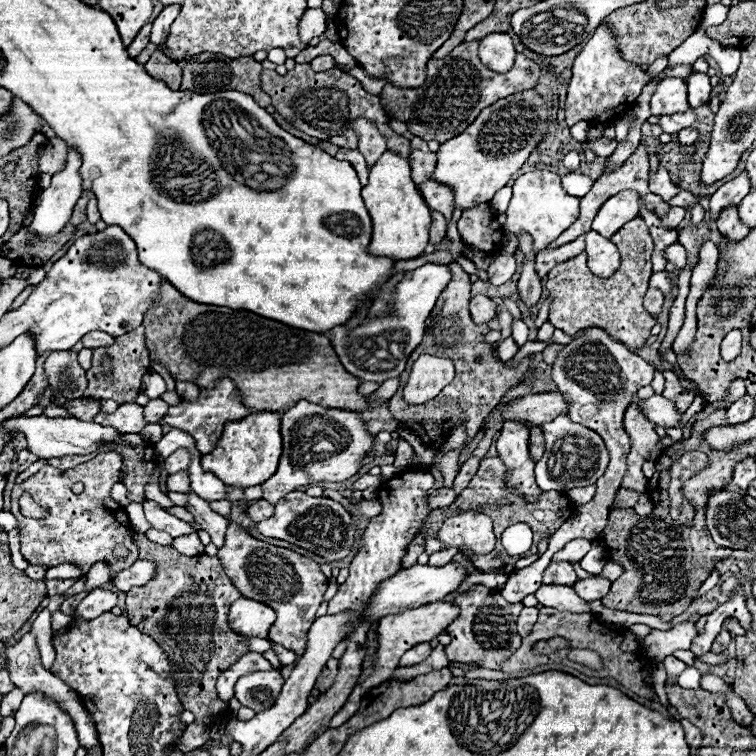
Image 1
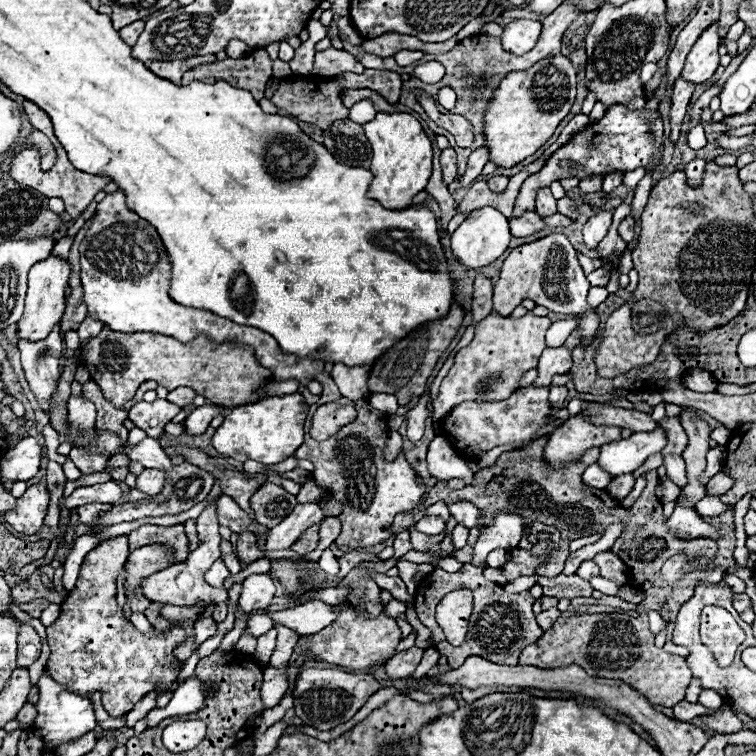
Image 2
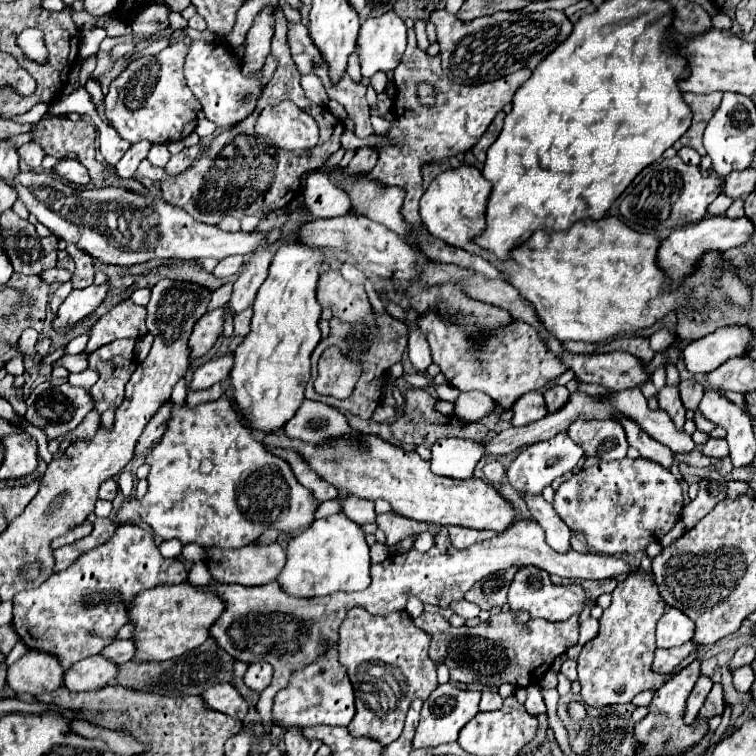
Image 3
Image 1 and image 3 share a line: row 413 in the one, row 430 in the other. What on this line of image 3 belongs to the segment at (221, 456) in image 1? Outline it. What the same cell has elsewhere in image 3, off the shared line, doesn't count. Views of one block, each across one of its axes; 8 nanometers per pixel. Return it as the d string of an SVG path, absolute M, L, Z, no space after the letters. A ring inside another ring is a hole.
M296 238L282 242L270 264L270 274L260 286L258 296L252 304L254 316L252 316L250 334L242 340L242 344L234 352L234 368L230 372L230 386L234 390L230 398L236 404L236 408L242 412L244 422L254 430L262 430L264 434L268 434L270 430L280 430L294 416L294 410L298 410L298 406L304 400L304 390L306 382L310 380L310 366L312 366L310 356L320 342L318 320L322 308L316 300L316 288L322 264L324 264L322 248L302 244Z

